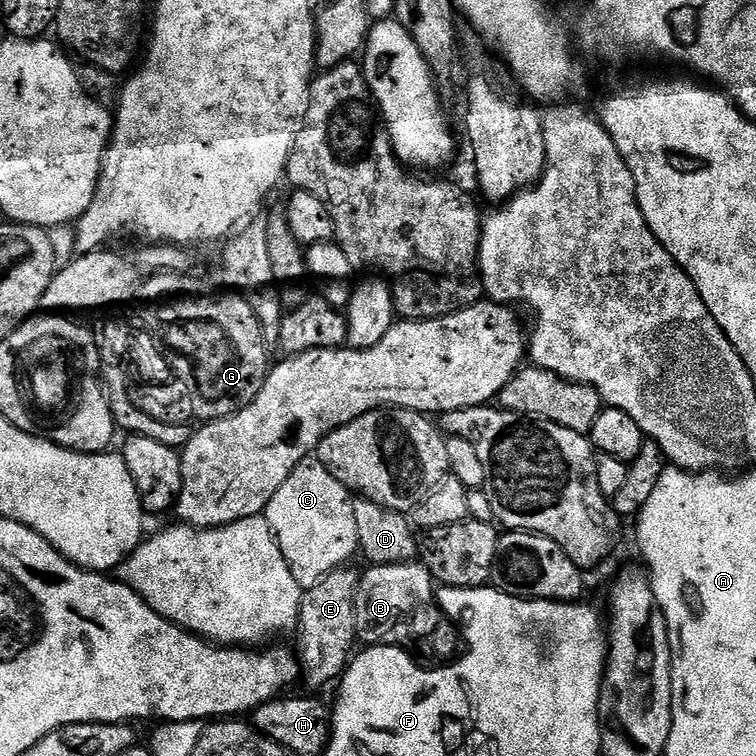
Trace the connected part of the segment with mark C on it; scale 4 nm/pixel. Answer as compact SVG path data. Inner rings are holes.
M319 462L299 464L290 474L290 478L286 478L282 486L278 486L274 498L270 498L266 509L268 521L301 589L312 588L323 576L329 576L336 568L345 567L351 561L348 559L359 553L358 522L354 522L353 500L353 493L349 492L346 486L342 486L342 482L334 478L334 474L330 474L326 465Z

